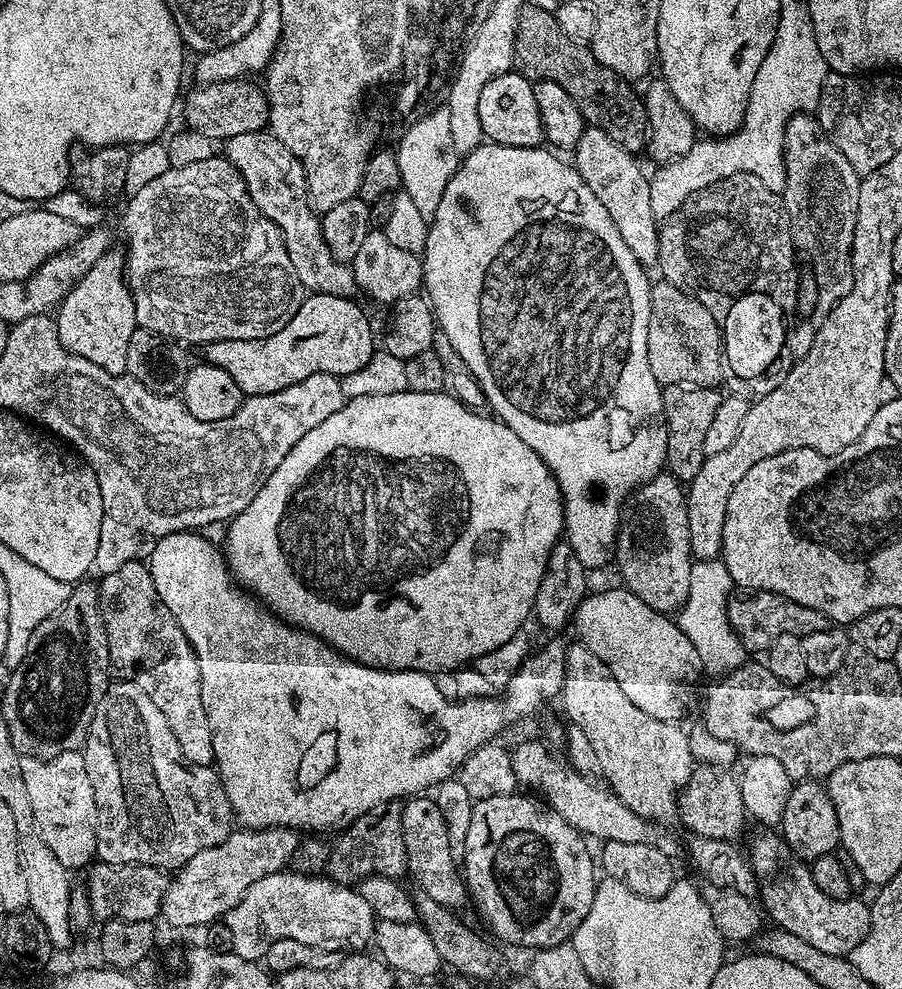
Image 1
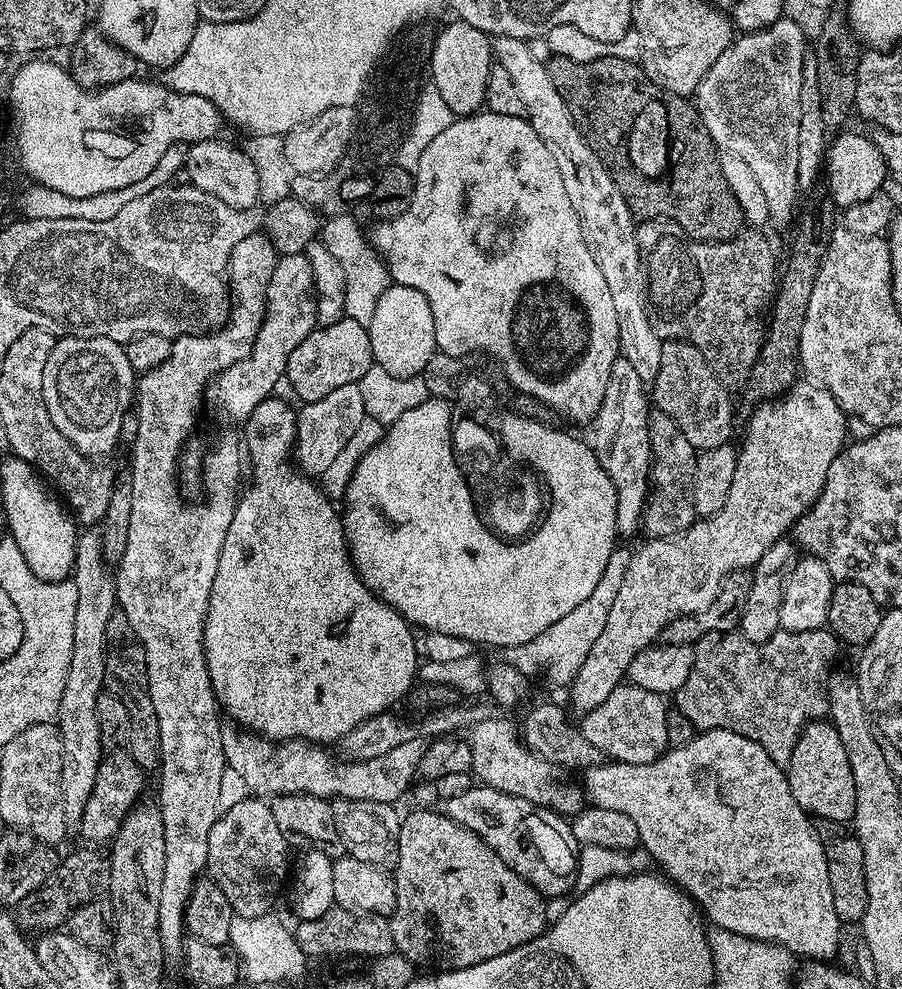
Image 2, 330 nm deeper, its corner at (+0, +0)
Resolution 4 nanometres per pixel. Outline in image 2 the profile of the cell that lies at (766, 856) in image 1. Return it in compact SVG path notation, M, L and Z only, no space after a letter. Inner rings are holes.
M710 728L696 734L693 740L688 740L675 748L676 745L649 764L605 762L595 764L593 768L583 769L582 791L587 803L602 810L618 810L626 814L626 818L631 818L638 830L639 847L646 849L652 855L655 867L667 879L684 889L696 901L699 911L709 921L712 919L711 923L715 927L748 936L752 940L767 940L770 944L781 944L800 958L831 961L833 959L831 956L840 948L842 921L834 910L834 894L830 894L830 870L826 870L826 846L814 834L808 813L802 810L802 806L798 806L798 802L794 802L794 794L788 785L785 769L776 765L770 754L762 750L762 746L750 742L750 738L742 738L742 734L734 734L734 730Z

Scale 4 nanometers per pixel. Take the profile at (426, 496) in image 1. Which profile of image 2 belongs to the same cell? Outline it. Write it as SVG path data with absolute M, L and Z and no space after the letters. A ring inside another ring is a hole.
M429 398L426 402L422 402L422 406L414 406L414 410L410 410L407 414L402 414L402 418L398 418L398 422L387 425L384 437L361 458L356 464L356 469L352 472L352 477L348 480L348 485L344 488L344 508L342 504L342 519L344 521L344 537L348 543L348 552L352 555L352 565L356 567L356 573L362 578L362 582L371 590L374 595L380 597L389 606L396 609L409 624L417 629L425 632L437 632L438 634L450 634L458 638L468 639L475 646L481 644L489 644L492 648L505 650L520 646L523 643L530 642L532 638L538 637L542 630L546 630L548 626L557 622L558 618L563 618L574 606L585 601L594 591L594 586L598 585L598 580L602 577L606 570L606 562L610 559L610 554L618 547L618 537L616 535L616 491L614 490L614 482L610 482L610 474L606 474L606 470L602 470L602 466L598 462L595 451L587 443L583 444L579 435L574 438L568 436L560 436L560 431L555 430L551 424L543 424L534 418L526 420L507 420L502 422L502 434L504 435L504 444L508 444L508 452L512 452L512 460L520 460L520 464L532 464L532 476L528 476L528 480L532 480L532 484L524 484L524 488L528 488L528 492L524 492L524 496L504 496L504 500L500 500L500 496L496 496L496 500L492 500L492 508L488 508L488 512L480 512L480 516L476 516L476 508L472 508L472 496L468 496L468 488L464 488L464 484L460 484L460 476L456 476L456 468L452 468L452 456L448 456L448 403L446 400L437 400Z

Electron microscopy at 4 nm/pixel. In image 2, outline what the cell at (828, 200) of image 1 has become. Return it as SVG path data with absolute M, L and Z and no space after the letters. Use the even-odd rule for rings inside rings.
M788 19L775 20L757 32L737 35L728 48L718 54L714 66L706 70L694 93L696 113L700 115L700 122L706 126L717 149L742 158L742 162L750 166L754 178L758 178L758 186L762 186L769 217L780 224L793 219L792 207L796 204L796 195L802 192L798 182L798 122L806 53L804 32L799 22Z

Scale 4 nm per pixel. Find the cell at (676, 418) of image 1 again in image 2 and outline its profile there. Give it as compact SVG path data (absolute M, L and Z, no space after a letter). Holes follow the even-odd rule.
M659 410L649 411L648 433L652 451L652 474L648 501L644 503L642 532L645 537L661 540L667 536L681 535L698 519L694 510L694 466L698 449L690 446L686 434L678 430L678 422L674 422L670 414Z

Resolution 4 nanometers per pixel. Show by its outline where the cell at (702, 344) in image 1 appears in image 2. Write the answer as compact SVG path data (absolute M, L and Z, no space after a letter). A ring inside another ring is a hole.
M669 339L661 350L661 362L659 363L658 374L650 384L650 400L659 411L670 414L674 422L678 422L678 430L686 434L690 446L698 450L722 446L729 443L732 436L732 422L734 423L734 400L732 402L729 389L714 374L714 370L706 362L706 358L697 348L688 343L687 340Z

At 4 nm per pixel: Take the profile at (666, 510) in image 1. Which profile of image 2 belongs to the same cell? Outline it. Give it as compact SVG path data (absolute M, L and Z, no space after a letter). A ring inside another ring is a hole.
M617 358L610 370L604 401L592 428L594 451L602 470L610 474L616 491L616 535L632 536L641 531L644 523L644 503L648 501L652 474L652 451L648 433L650 396L646 383L630 366L630 362ZM596 443L596 444L595 444Z

